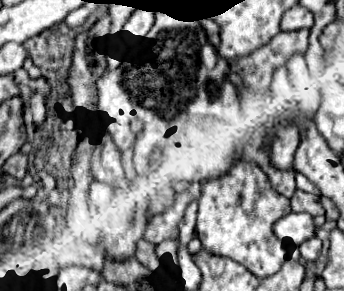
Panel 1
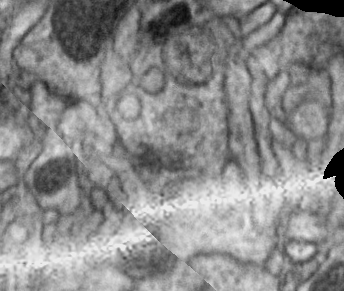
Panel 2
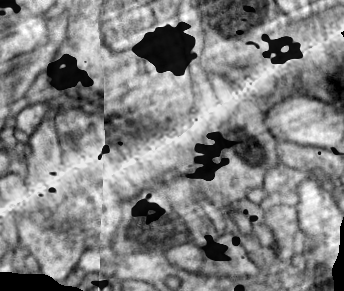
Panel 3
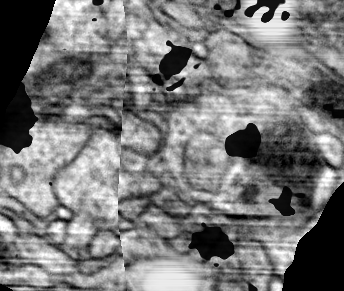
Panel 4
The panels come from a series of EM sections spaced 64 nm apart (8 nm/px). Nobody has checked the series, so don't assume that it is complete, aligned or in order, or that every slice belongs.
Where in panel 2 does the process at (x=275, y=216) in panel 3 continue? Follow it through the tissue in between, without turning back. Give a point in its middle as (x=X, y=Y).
(x=17, y=232)

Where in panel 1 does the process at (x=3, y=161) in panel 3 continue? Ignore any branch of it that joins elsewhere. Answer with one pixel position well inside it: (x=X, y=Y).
(x=294, y=229)

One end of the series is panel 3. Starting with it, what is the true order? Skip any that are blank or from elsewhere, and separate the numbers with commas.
3, 2, 4, 1

